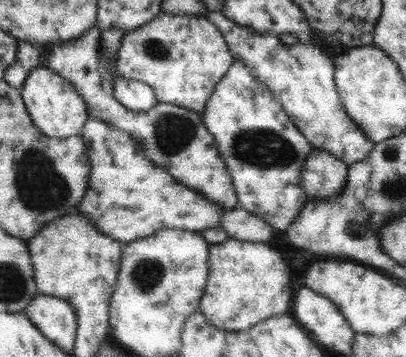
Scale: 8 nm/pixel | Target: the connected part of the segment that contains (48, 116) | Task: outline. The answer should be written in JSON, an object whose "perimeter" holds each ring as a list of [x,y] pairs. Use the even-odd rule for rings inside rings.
{"perimeter":[[[43,65],[28,72],[24,85],[19,91],[33,124],[45,136],[58,139],[75,136],[81,132],[90,116],[83,97],[75,90],[74,86]]]}

